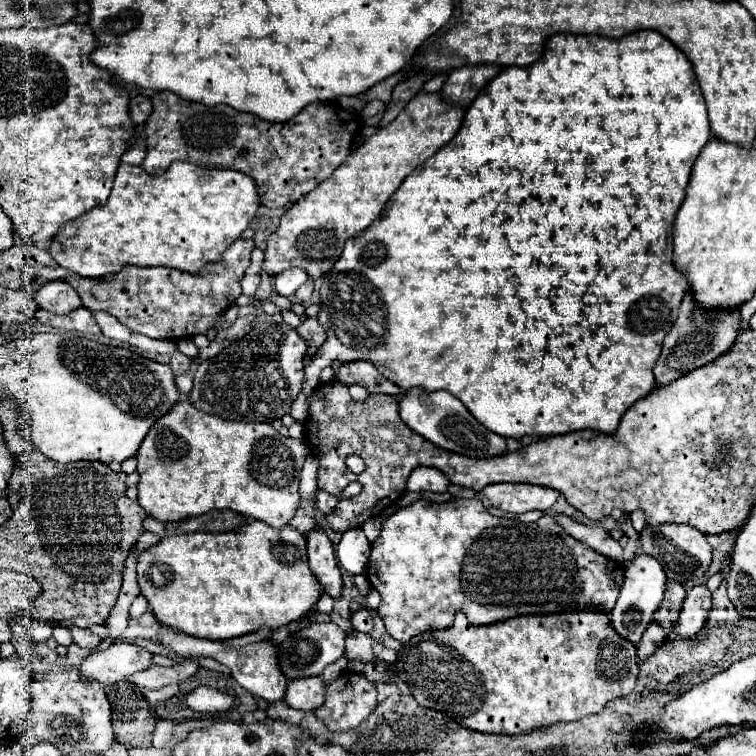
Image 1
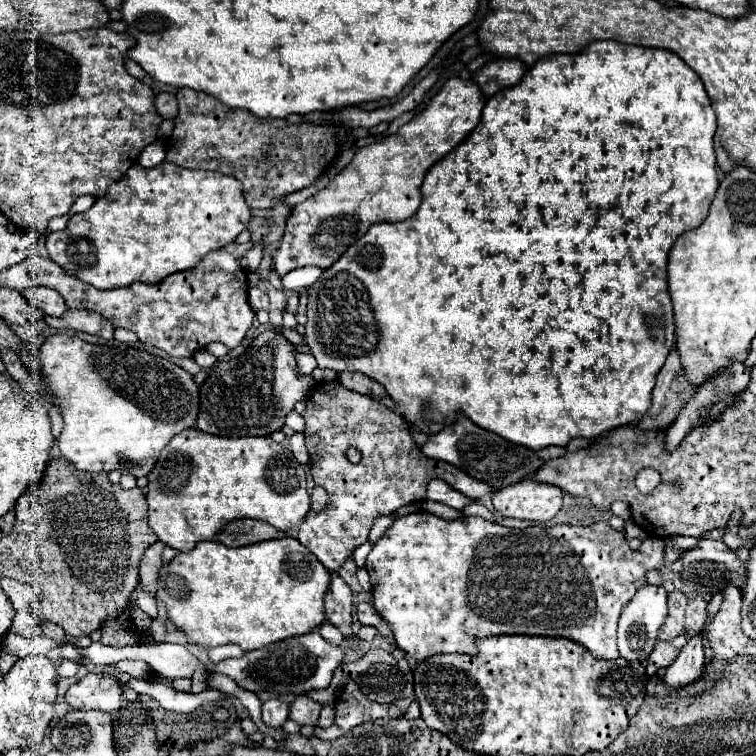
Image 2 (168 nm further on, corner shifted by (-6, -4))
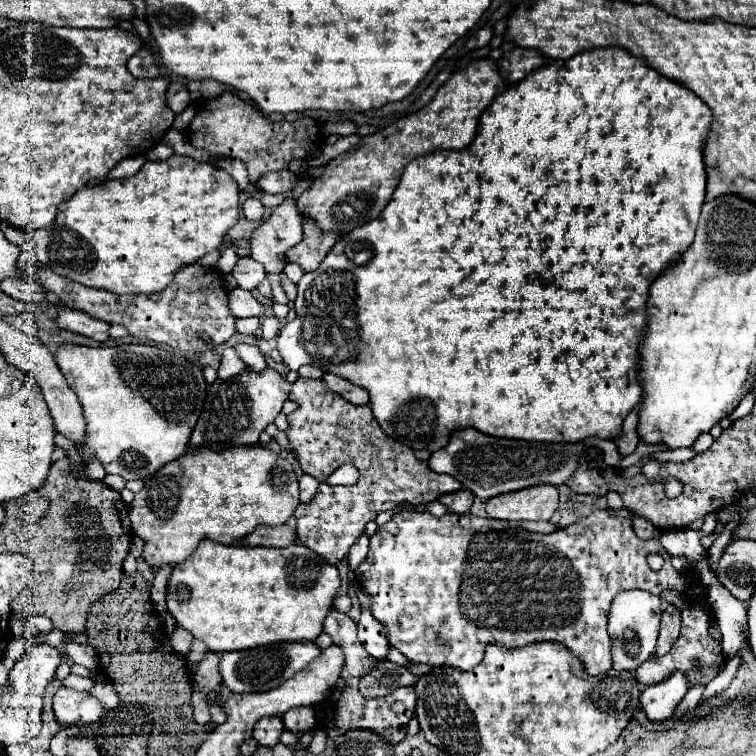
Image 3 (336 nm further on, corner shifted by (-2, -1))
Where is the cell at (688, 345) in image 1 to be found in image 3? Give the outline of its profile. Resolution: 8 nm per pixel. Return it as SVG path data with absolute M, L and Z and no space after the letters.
M633 409L625 421L623 421L623 435L619 435L615 439L619 453L621 455L629 455L635 451L637 443L639 443L639 433L637 433L637 423L639 423L639 409Z

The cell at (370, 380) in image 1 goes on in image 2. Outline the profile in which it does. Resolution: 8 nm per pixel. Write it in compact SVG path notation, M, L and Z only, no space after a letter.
M341 372L337 376L337 380L347 390L353 390L353 392L359 392L359 394L365 394L371 398L387 398L385 388L379 382L373 382L371 378L365 378L359 372Z

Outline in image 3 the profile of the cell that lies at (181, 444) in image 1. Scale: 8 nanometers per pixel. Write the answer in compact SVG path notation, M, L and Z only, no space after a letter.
M199 447L197 451L193 453L185 453L181 455L181 459L175 459L175 463L167 463L165 467L161 467L161 471L149 475L149 479L145 479L145 487L135 495L133 503L129 505L129 519L131 519L131 525L133 525L133 533L137 537L141 537L145 541L145 551L143 551L143 559L151 565L151 567L161 567L163 563L167 565L177 565L177 563L183 563L193 551L195 547L199 545L199 541L203 539L209 539L209 541L215 541L215 543L223 543L223 545L231 545L233 541L245 537L247 533L253 531L253 527L257 525L283 525L297 509L299 505L299 481L297 481L297 475L291 467L291 463L287 459L283 459L281 455L277 455L275 451L267 449L267 447L229 447L229 449L223 449L223 451L213 451L209 447Z

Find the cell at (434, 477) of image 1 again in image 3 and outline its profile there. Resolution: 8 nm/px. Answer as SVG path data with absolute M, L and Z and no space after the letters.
M461 489L461 491L455 491L455 493L449 493L449 495L439 495L439 501L451 511L451 513L467 513L471 503L473 503L473 493L469 489Z

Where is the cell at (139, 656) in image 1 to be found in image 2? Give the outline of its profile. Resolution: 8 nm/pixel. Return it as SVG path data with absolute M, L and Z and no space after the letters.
M87 674L67 690L65 700L71 710L101 710L111 714L121 708L123 692L115 676Z

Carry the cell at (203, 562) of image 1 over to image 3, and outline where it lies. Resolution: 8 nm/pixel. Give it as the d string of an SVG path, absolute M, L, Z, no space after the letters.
M201 541L197 549L171 571L167 585L167 611L185 631L195 639L201 639L211 651L241 651L279 641L315 641L323 631L323 621L337 589L337 569L305 545L293 543L277 549Z

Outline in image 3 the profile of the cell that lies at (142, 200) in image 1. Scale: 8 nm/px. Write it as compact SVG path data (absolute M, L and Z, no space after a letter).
M171 155L167 161L147 161L135 175L125 177L125 179L113 179L107 181L111 185L97 185L97 187L83 187L79 189L71 199L67 199L65 203L59 205L59 213L55 219L55 225L45 227L45 229L37 229L33 233L33 241L35 241L35 255L37 261L51 267L55 273L69 277L71 281L77 281L81 285L87 287L97 287L97 289L107 289L113 293L155 293L155 291L163 291L171 279L175 269L179 269L181 265L199 261L203 255L215 251L221 247L223 243L223 235L233 229L239 221L239 187L235 183L235 179L225 173L223 169L211 165L211 163L203 163L203 161L195 161L191 157L181 157L181 155Z

